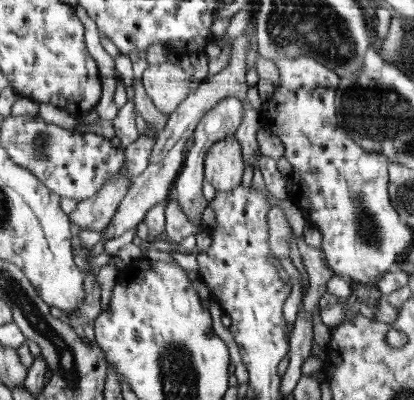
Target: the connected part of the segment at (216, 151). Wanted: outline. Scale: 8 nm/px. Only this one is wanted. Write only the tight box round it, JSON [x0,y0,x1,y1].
[204,135,244,192]

